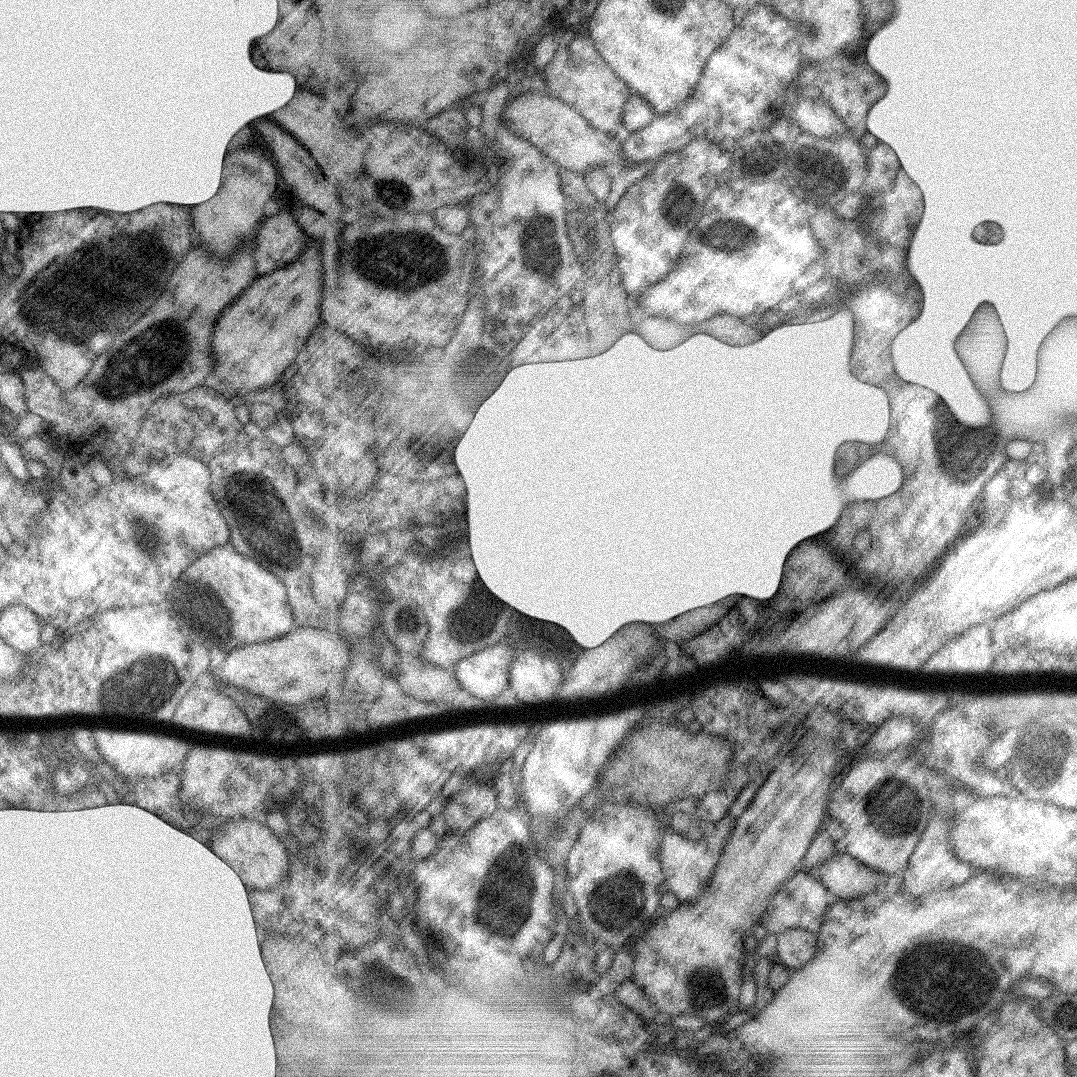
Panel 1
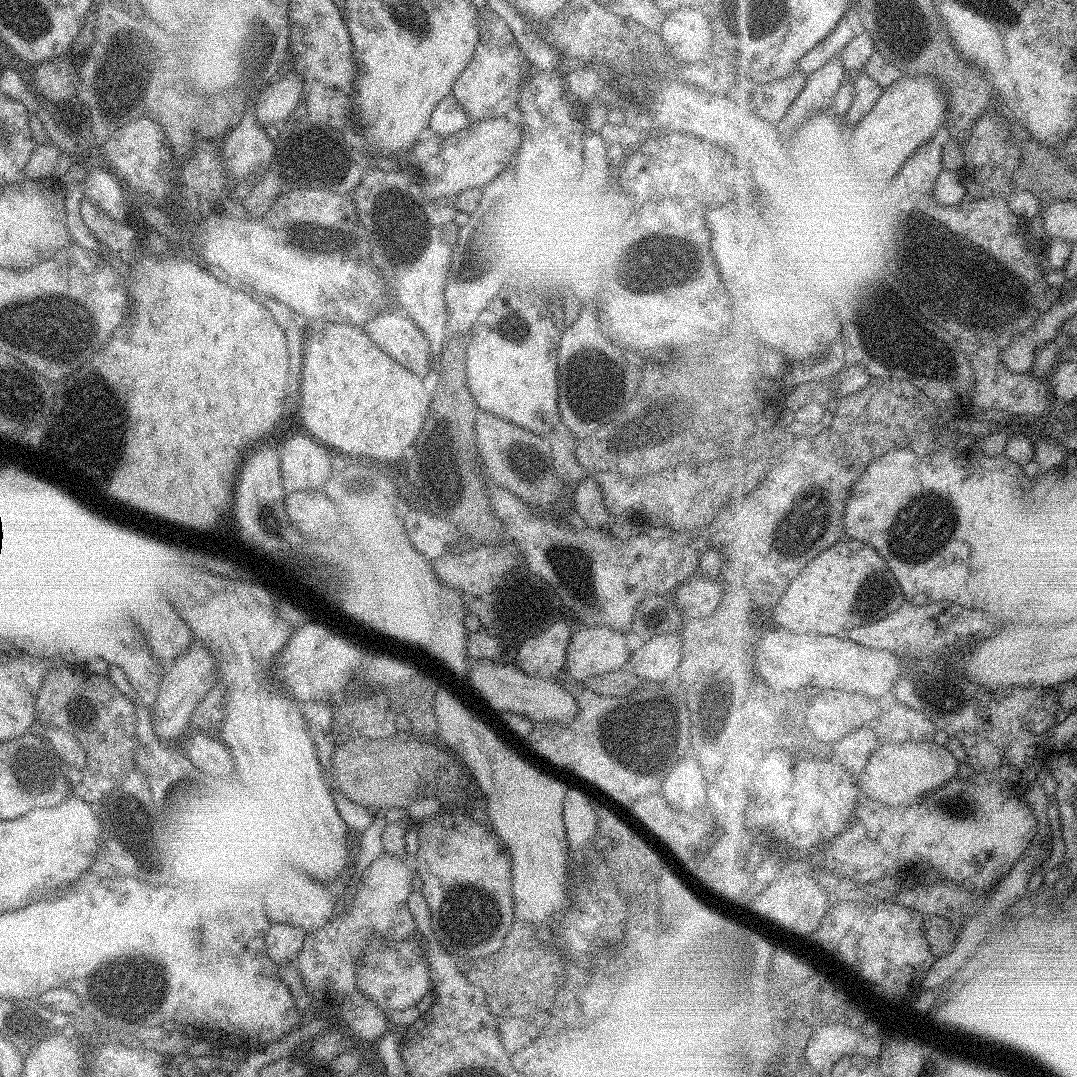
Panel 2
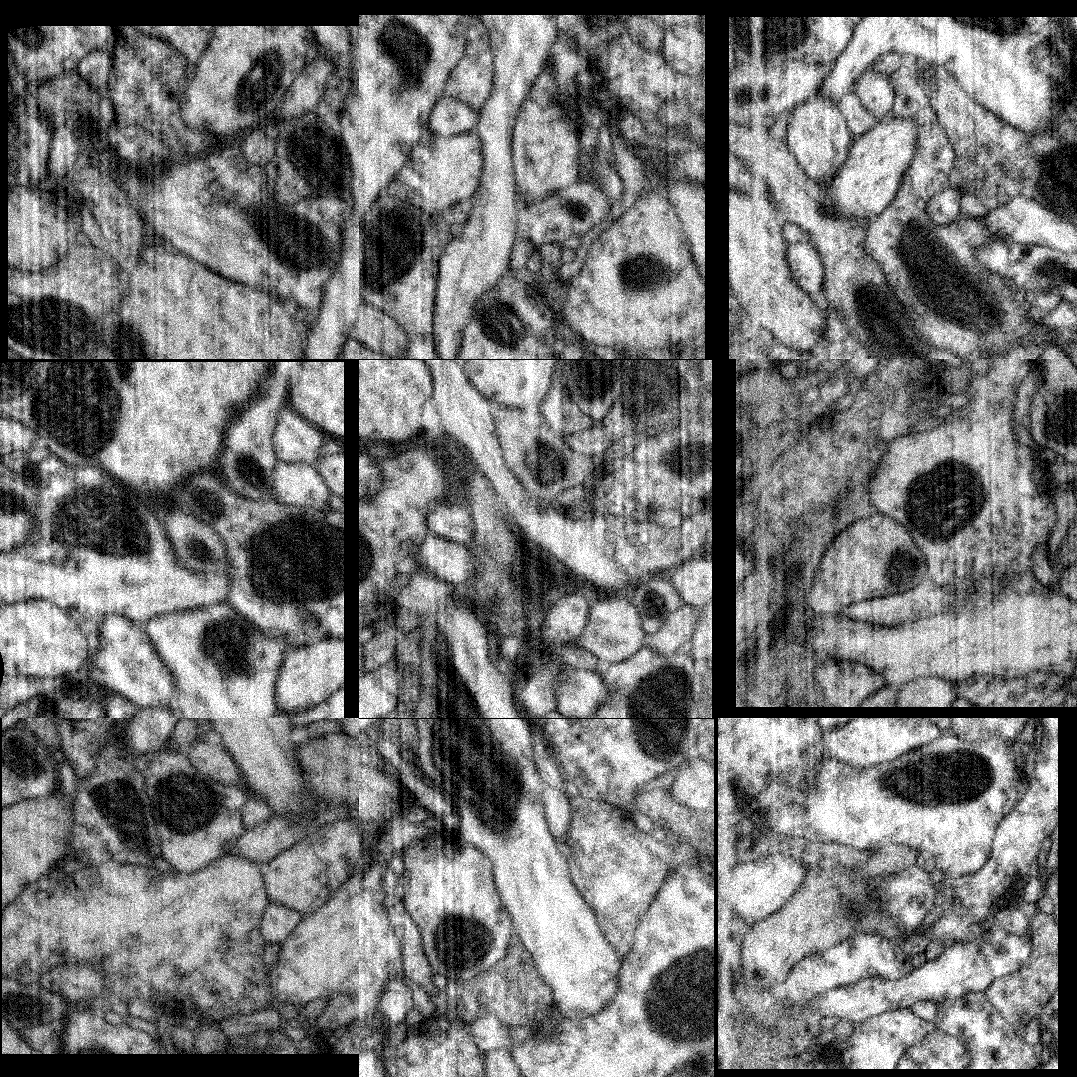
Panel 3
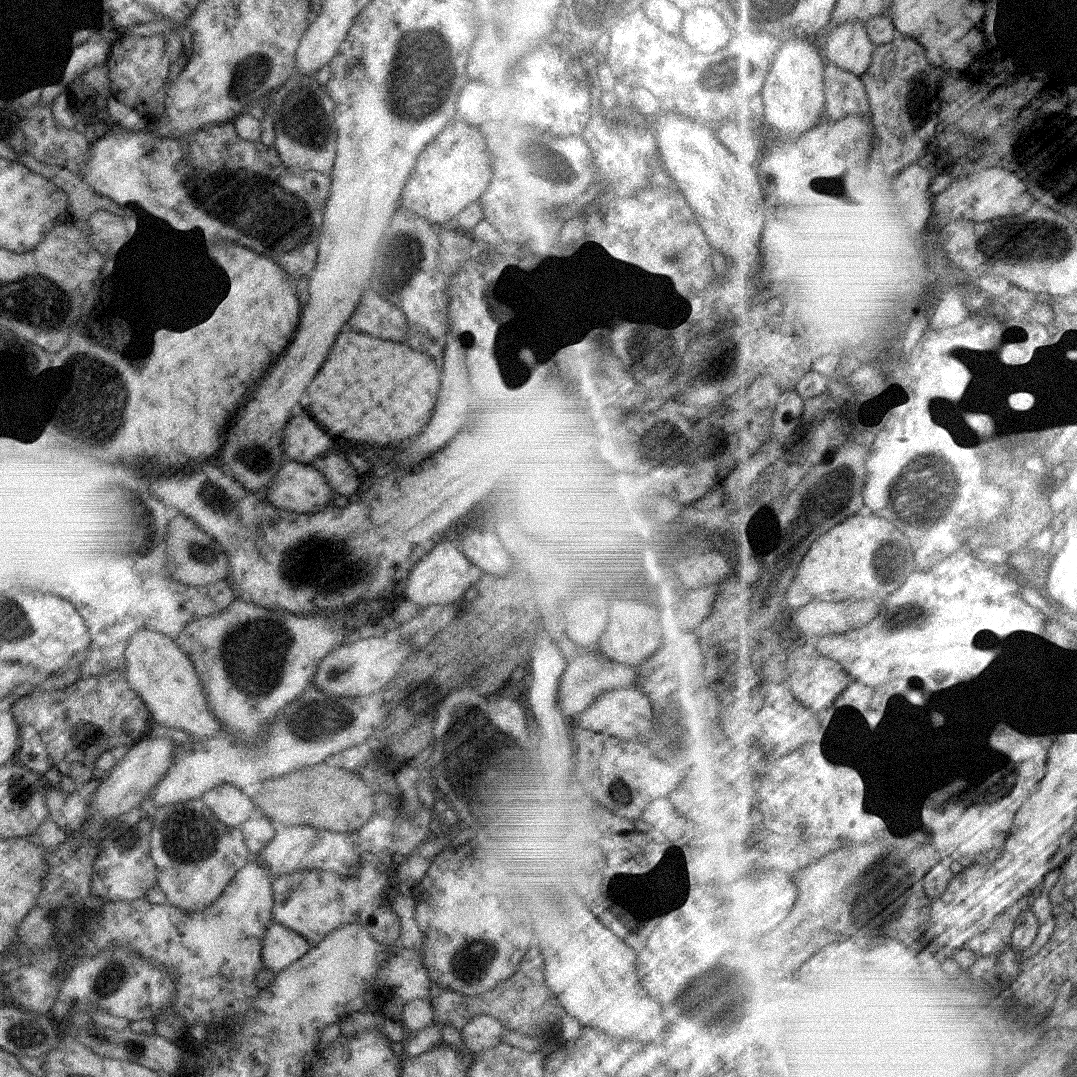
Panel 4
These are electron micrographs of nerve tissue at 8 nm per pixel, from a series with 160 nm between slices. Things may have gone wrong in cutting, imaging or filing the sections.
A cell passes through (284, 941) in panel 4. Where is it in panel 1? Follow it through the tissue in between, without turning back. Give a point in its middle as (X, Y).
(795, 948)

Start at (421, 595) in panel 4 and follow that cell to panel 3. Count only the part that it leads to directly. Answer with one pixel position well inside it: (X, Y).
(453, 562)

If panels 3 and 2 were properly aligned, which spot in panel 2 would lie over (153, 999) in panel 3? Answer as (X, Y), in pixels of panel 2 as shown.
(157, 1015)

